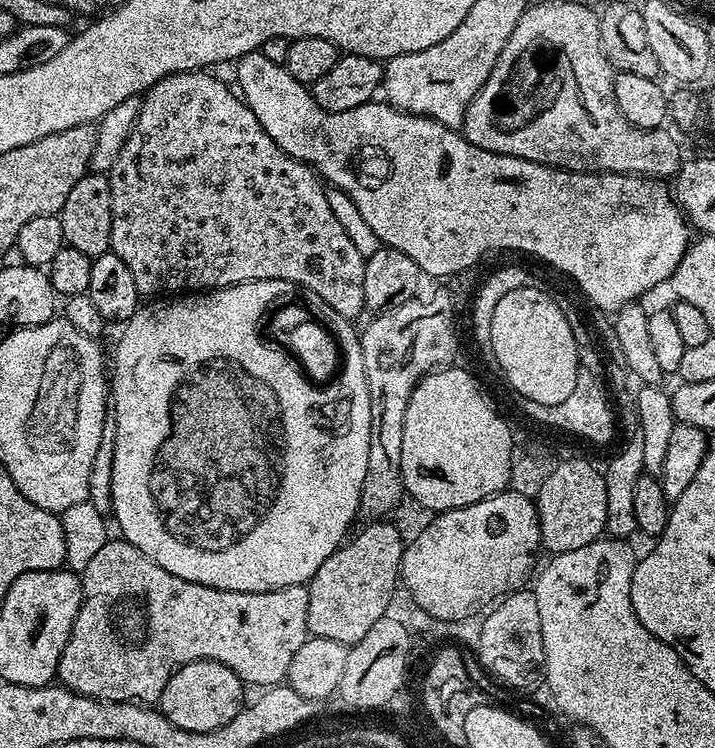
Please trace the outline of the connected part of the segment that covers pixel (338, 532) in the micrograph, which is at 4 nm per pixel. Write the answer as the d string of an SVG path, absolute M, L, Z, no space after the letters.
M255 280L242 282L229 288L213 288L211 290L196 290L191 294L180 294L175 298L156 298L136 309L136 313L123 325L124 333L116 344L116 358L110 362L110 400L114 404L118 424L118 442L114 442L114 478L112 479L112 510L111 515L116 516L116 524L120 527L119 535L128 540L150 562L162 566L162 570L170 570L178 578L186 578L186 582L194 582L202 586L210 586L218 590L231 592L269 592L295 584L307 585L313 574L334 554L341 544L345 543L349 535L348 527L352 519L357 519L362 498L362 486L366 482L366 466L370 462L370 422L372 421L372 407L370 394L366 386L366 374L362 366L362 346L360 337L353 321L347 320L338 310L326 306L318 294L300 288L294 282L281 280Z

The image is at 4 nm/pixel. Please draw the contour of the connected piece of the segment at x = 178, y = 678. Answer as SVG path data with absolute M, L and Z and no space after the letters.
M199 660L182 666L166 682L166 690L162 690L158 701L158 711L174 726L187 732L209 732L218 730L240 713L246 703L244 697L246 685L243 680L230 670L230 666L222 666L222 662Z

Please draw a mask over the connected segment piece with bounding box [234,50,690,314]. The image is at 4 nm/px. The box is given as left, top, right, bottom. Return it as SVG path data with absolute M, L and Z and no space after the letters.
M263 51L247 52L235 61L236 84L239 95L254 118L262 122L262 130L282 146L286 154L290 154L296 160L301 160L303 164L315 170L331 187L342 190L354 206L358 206L358 214L366 218L366 223L370 225L370 230L378 234L381 245L385 248L402 250L406 258L414 258L414 262L420 267L421 273L428 276L452 276L455 272L464 272L471 264L476 264L480 260L483 252L488 252L491 248L513 248L516 252L529 252L532 256L537 256L540 260L545 260L552 268L557 268L560 272L565 272L578 287L584 291L584 296L596 308L601 308L604 312L615 314L628 304L639 301L639 296L647 294L651 288L656 288L659 284L667 285L672 279L674 270L682 261L690 247L690 225L676 203L673 193L670 191L663 179L645 178L642 176L631 176L625 172L567 172L564 168L552 168L549 164L539 164L530 162L522 158L514 158L506 154L494 154L474 146L467 138L455 128L447 128L425 116L411 116L409 112L402 112L398 108L393 108L387 102L369 102L362 106L354 106L354 110L342 110L341 112L324 112L322 106L312 96L309 85L298 82L288 73L288 69L283 64L270 62Z

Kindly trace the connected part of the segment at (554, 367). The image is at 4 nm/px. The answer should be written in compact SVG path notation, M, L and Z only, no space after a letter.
M518 289L500 299L491 319L491 359L496 360L504 380L524 400L561 404L570 398L580 373L580 359L566 322L565 305L545 289Z

